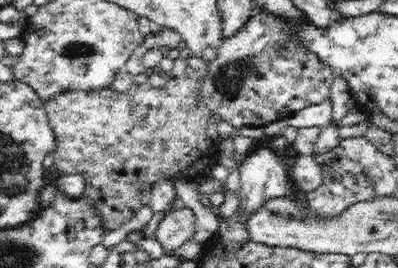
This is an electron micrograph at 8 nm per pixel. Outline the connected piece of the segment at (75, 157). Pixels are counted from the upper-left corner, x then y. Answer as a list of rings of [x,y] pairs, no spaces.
[[[194,56],[188,59],[181,59],[179,57],[173,62],[173,68],[164,74],[167,78],[167,83],[164,87],[152,87],[152,85],[147,82],[139,85],[132,84],[132,86],[124,92],[115,91],[113,88],[100,90],[68,88],[62,90],[62,92],[56,93],[55,96],[50,99],[43,100],[44,110],[56,135],[56,150],[53,152],[53,164],[55,168],[62,173],[78,173],[82,176],[85,182],[84,194],[88,195],[99,208],[99,211],[103,213],[103,216],[106,216],[107,230],[118,229],[126,220],[132,220],[132,218],[136,216],[136,212],[142,208],[142,206],[148,205],[151,198],[151,189],[155,182],[165,177],[170,177],[174,180],[194,180],[195,177],[198,177],[200,174],[205,174],[208,171],[211,161],[214,158],[211,140],[206,135],[206,128],[208,128],[208,122],[210,122],[210,116],[212,116],[212,110],[202,101],[199,87],[201,79],[207,72],[208,63],[203,59],[196,59]]]

